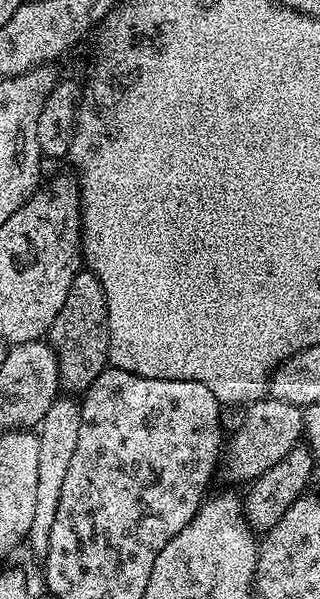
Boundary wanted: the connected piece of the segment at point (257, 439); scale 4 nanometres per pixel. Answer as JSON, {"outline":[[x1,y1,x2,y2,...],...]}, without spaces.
{"outline":[[265,395,261,401,253,401,243,413,245,415,236,429,236,434,233,437,231,434,227,442,222,473,232,481,251,483,265,475,274,464,286,459,287,453,301,444,304,409,294,403,286,403,282,399]]}

